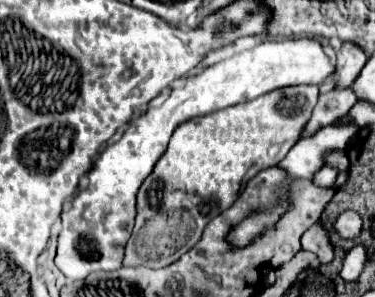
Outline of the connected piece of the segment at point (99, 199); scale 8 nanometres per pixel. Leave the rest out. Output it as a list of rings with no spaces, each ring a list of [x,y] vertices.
[[[281,39],[281,41],[267,41],[255,49],[243,51],[239,55],[233,55],[229,59],[223,59],[215,65],[205,67],[203,73],[197,77],[191,77],[185,87],[177,87],[171,91],[171,97],[161,105],[147,109],[141,117],[137,117],[131,127],[125,131],[125,135],[115,143],[107,145],[101,153],[99,159],[95,161],[95,167],[89,171],[89,187],[81,191],[73,199],[73,207],[63,213],[63,229],[59,233],[59,245],[57,245],[57,257],[55,263],[59,271],[69,279],[69,281],[79,281],[85,279],[93,271],[117,271],[123,265],[123,255],[125,255],[125,245],[131,237],[133,225],[135,225],[135,199],[141,183],[149,177],[153,171],[157,159],[165,153],[167,143],[171,139],[171,133],[179,123],[189,121],[191,117],[197,115],[207,115],[243,101],[251,101],[259,95],[265,95],[269,91],[281,89],[281,87],[291,87],[291,85],[321,85],[327,77],[335,73],[335,65],[331,59],[325,55],[321,43],[317,39]]]

